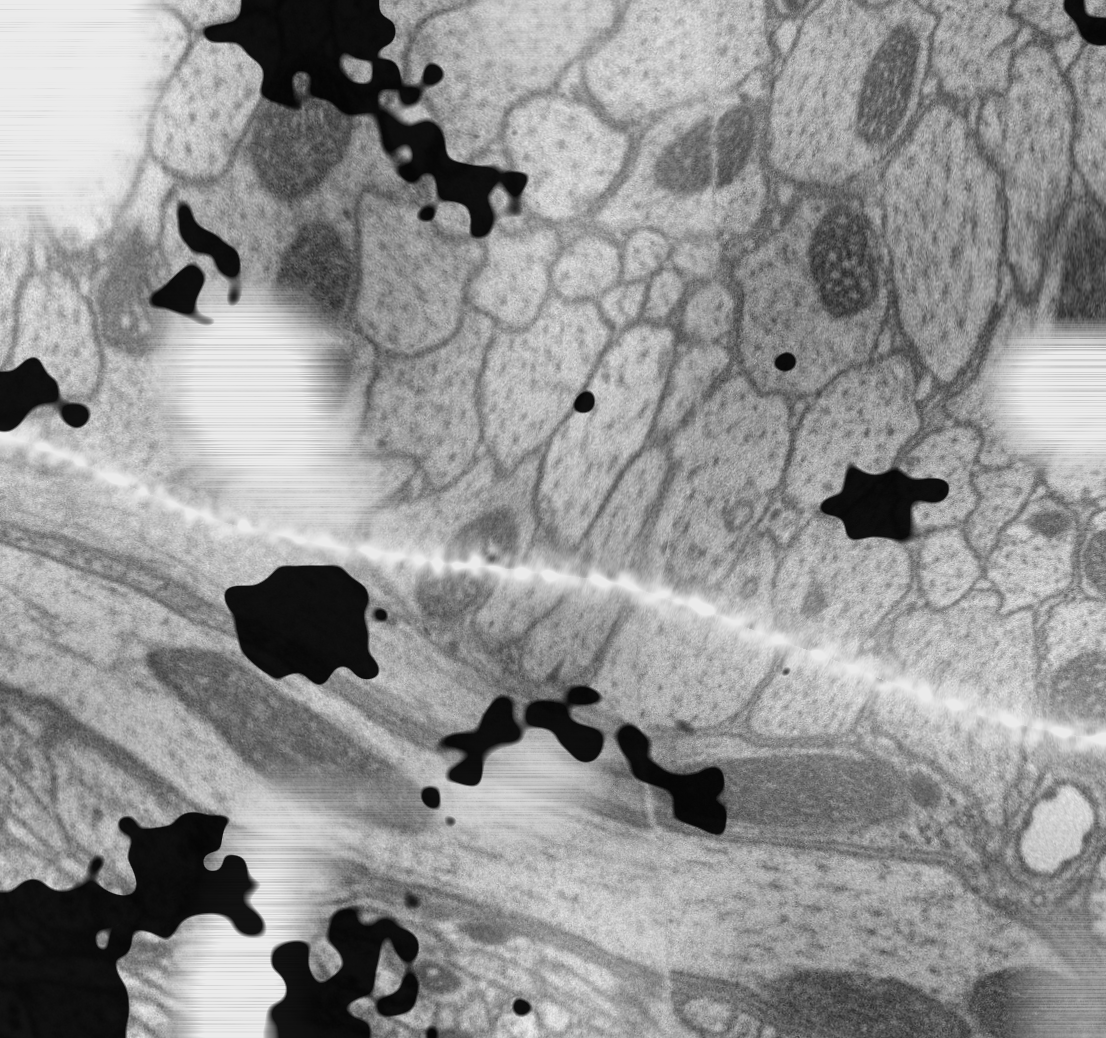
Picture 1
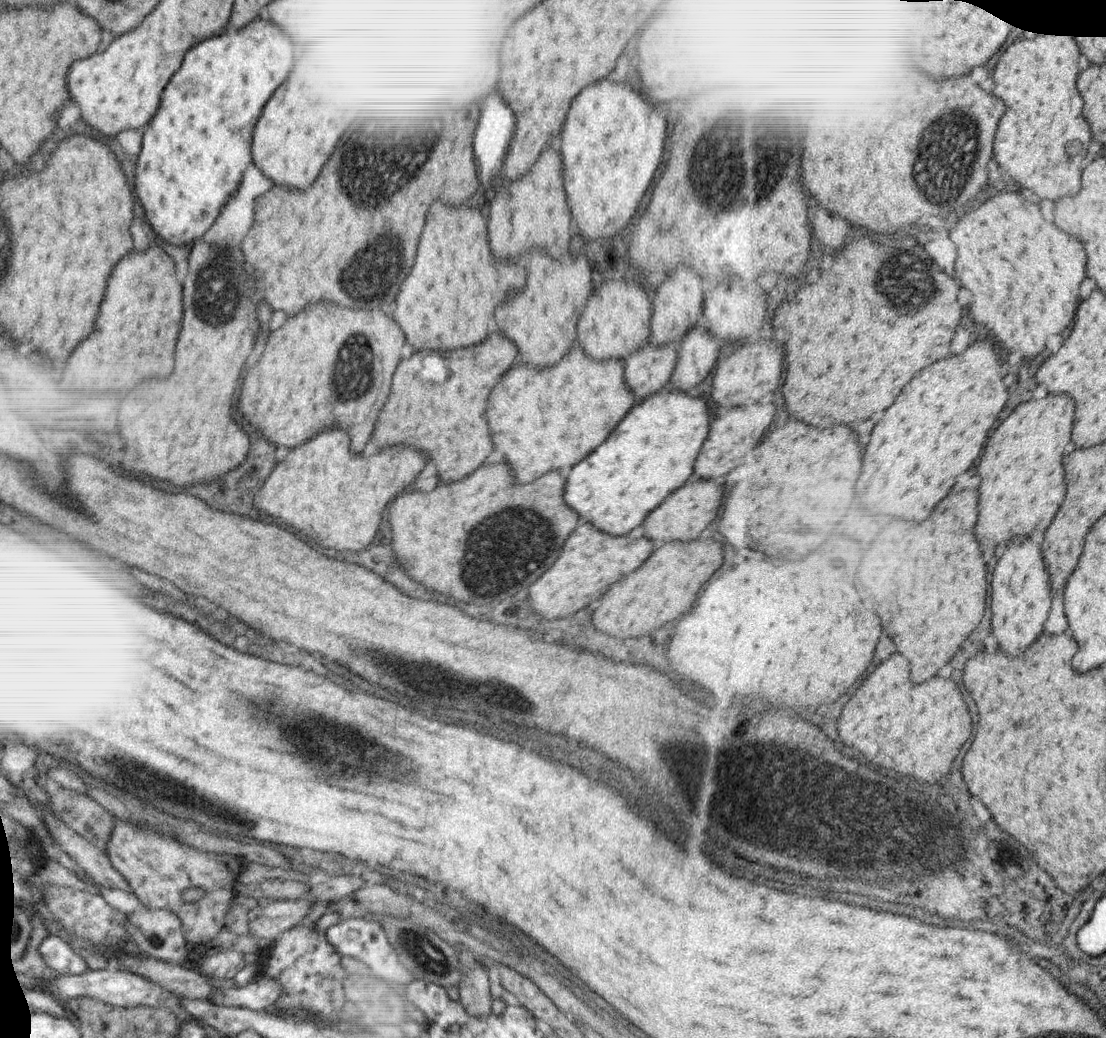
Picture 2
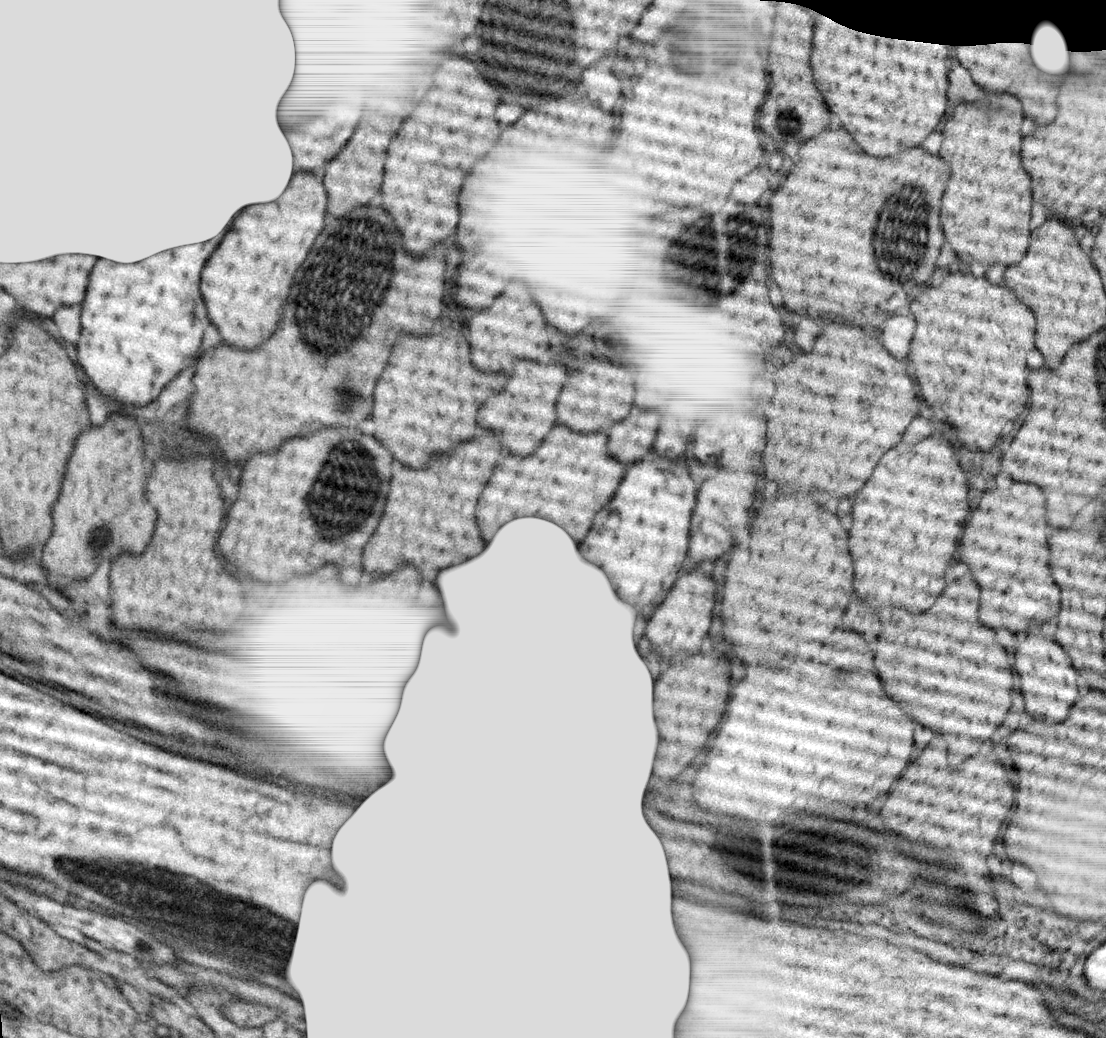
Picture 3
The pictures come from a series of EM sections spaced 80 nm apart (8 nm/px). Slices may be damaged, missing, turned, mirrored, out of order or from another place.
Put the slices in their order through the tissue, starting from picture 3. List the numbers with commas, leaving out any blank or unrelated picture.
3, 2, 1

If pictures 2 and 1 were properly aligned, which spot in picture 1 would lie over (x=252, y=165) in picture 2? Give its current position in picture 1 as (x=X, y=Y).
(x=154, y=170)

